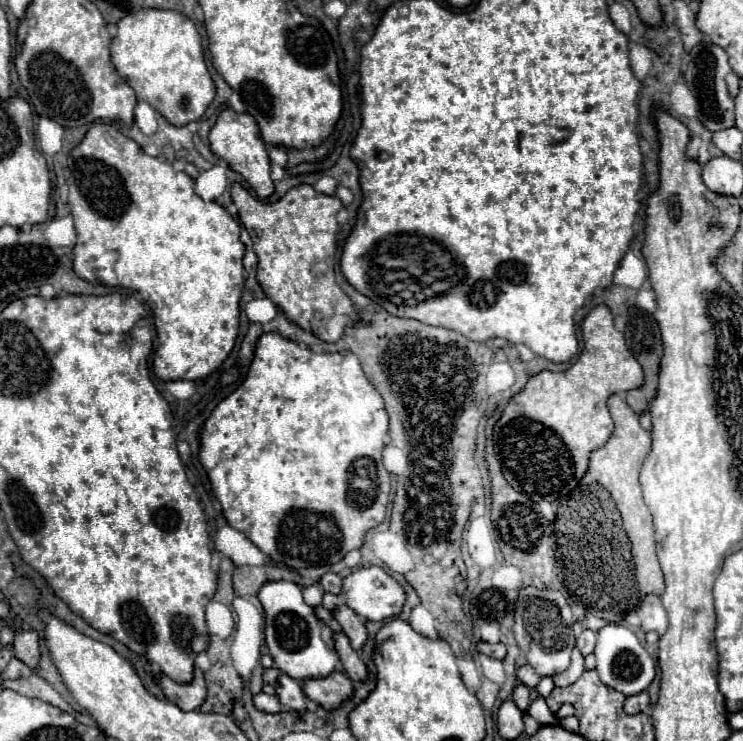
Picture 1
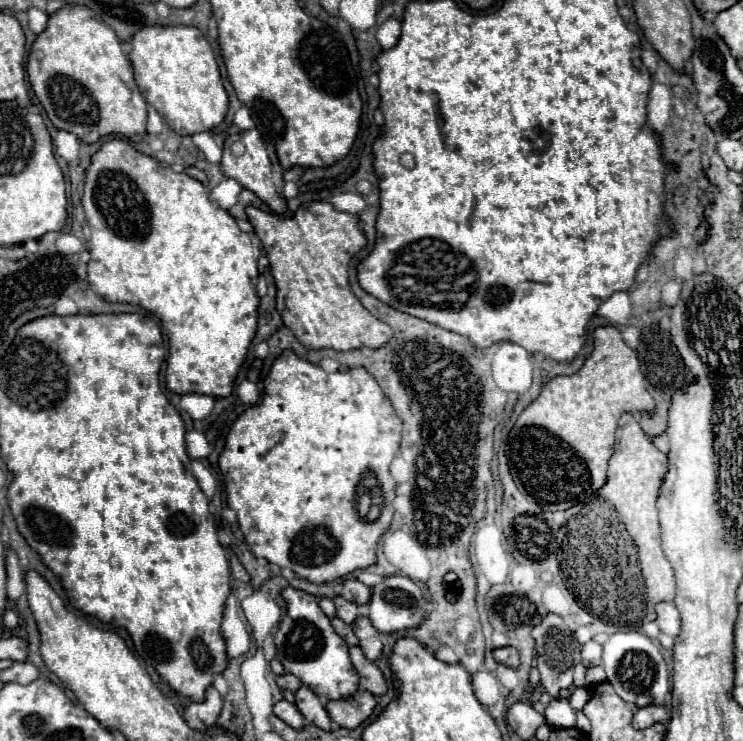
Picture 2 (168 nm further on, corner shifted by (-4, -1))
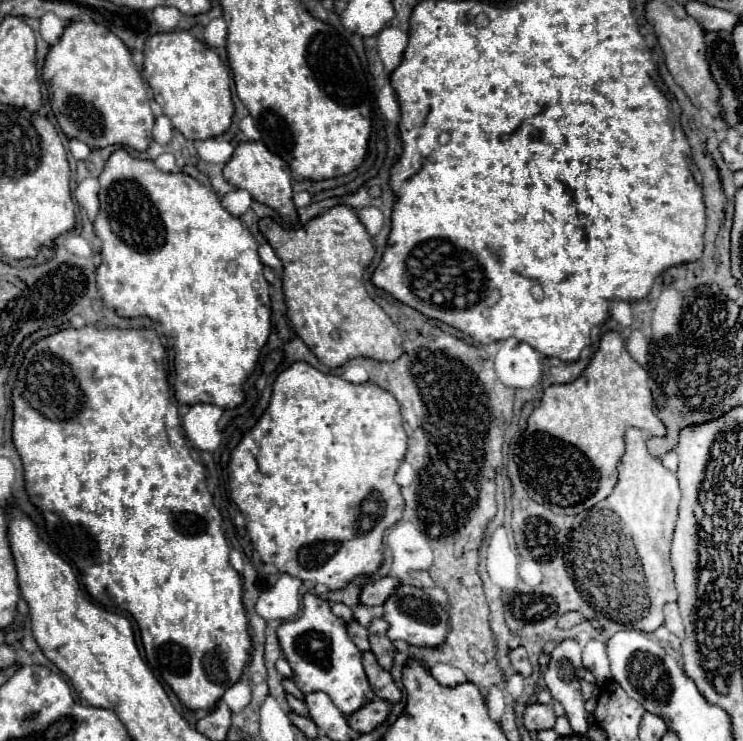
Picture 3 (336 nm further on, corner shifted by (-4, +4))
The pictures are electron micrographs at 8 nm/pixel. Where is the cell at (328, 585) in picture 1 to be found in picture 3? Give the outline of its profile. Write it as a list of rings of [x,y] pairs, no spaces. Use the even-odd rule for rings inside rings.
[[[381,577],[381,579],[367,581],[361,587],[359,603],[361,605],[383,605],[387,595],[391,595],[391,591],[395,591],[397,585],[399,585],[399,581],[395,581],[391,577]]]

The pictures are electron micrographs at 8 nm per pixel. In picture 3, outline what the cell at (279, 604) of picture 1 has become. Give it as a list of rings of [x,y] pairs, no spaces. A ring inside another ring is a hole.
[[[305,593],[303,613],[297,619],[285,621],[277,629],[279,645],[287,663],[293,669],[293,681],[303,693],[323,691],[331,697],[333,705],[343,713],[351,715],[373,699],[371,685],[361,665],[361,651],[353,645],[345,631],[345,621],[335,617],[329,609],[329,601]]]

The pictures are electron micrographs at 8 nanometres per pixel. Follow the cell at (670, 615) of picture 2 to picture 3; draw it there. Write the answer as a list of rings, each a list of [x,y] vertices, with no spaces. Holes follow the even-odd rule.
[[[667,603],[665,607],[665,627],[675,633],[677,637],[683,637],[685,635],[685,627],[683,627],[683,621],[681,621],[681,615],[679,615],[679,609],[677,609],[677,603]]]

